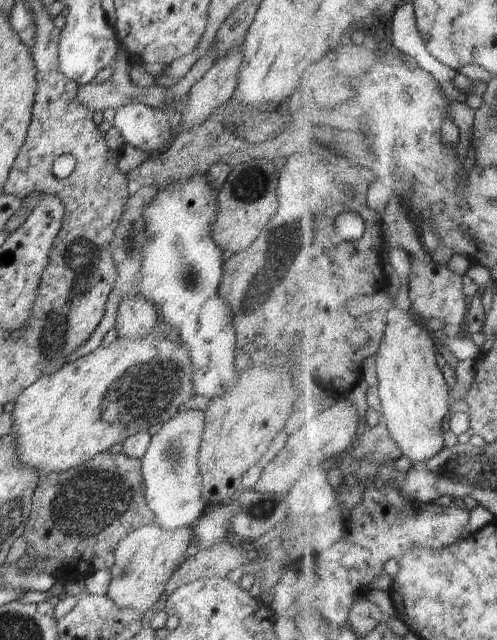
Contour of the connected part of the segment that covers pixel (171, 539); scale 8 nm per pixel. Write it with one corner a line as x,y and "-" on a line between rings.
154,522
128,533
128,536
119,540
116,547
114,564
109,570
111,582
107,595
120,608
132,608
140,614
153,608
163,596
170,576
185,559
186,548
194,540
192,536
194,536
194,530
190,526
166,530

